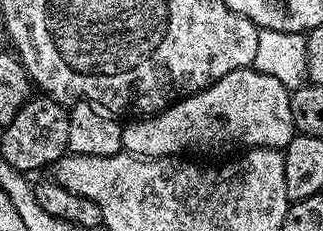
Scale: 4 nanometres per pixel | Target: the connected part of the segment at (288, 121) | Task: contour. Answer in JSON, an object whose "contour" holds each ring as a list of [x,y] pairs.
{"contour":[[[254,68],[232,71],[224,75],[216,83],[209,85],[198,93],[193,93],[183,101],[169,105],[161,113],[147,116],[145,119],[134,119],[122,126],[122,148],[135,157],[176,157],[194,155],[190,153],[214,153],[225,145],[242,145],[252,149],[285,150],[286,145],[296,136],[292,119],[291,90],[280,83],[280,79],[272,79],[272,75],[264,75]]]}

